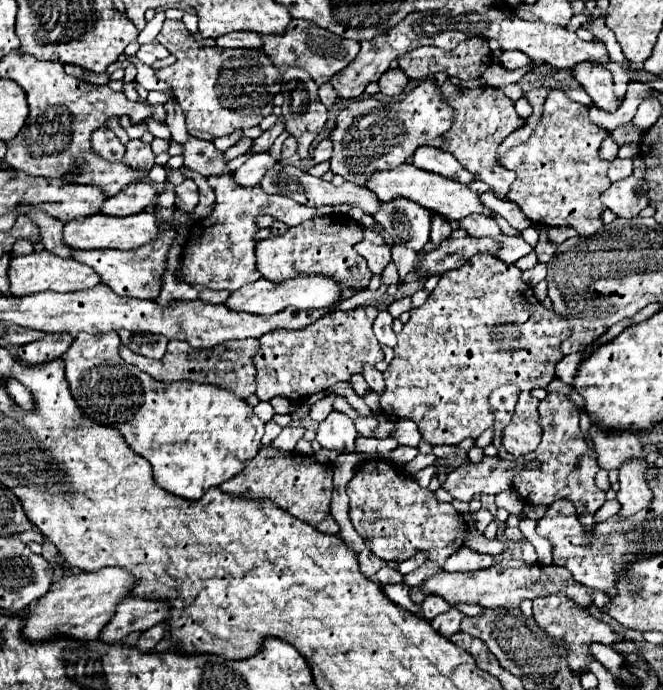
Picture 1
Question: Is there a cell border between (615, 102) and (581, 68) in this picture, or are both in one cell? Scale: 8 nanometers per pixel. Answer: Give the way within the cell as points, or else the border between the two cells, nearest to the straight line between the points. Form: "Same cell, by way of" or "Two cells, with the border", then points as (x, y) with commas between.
Same cell, by way of (594, 91)

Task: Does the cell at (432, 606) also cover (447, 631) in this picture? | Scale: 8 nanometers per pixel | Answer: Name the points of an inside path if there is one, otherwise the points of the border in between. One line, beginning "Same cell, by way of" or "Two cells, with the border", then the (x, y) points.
Two cells, with the border (431, 622), (438, 615), (447, 613), (451, 609), (451, 606)

